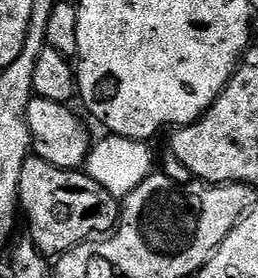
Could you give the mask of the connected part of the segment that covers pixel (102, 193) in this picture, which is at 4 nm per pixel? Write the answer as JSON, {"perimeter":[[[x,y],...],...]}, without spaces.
{"perimeter":[[[33,154],[20,170],[18,198],[24,224],[26,220],[30,227],[29,239],[47,258],[62,256],[77,244],[87,243],[95,234],[109,234],[118,227],[119,197],[108,194],[108,190],[104,190],[104,186],[86,175],[85,171],[57,168]]]}

